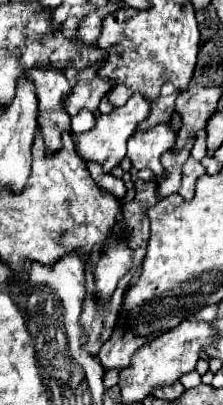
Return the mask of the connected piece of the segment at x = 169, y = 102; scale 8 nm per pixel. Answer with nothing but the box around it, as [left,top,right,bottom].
[137,83,179,129]

